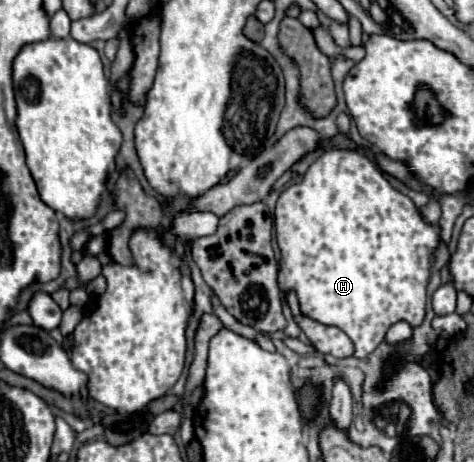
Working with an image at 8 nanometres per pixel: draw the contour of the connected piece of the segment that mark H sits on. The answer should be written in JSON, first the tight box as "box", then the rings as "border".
{"box":[276,148,440,358],"border":[[[330,148],[310,164],[300,184],[286,188],[276,202],[276,242],[282,258],[278,284],[282,294],[294,292],[302,314],[342,328],[354,342],[354,356],[366,358],[386,336],[386,330],[404,320],[412,328],[426,316],[426,286],[440,244],[440,226],[426,224],[414,202],[396,190],[376,164],[358,150]]]}

